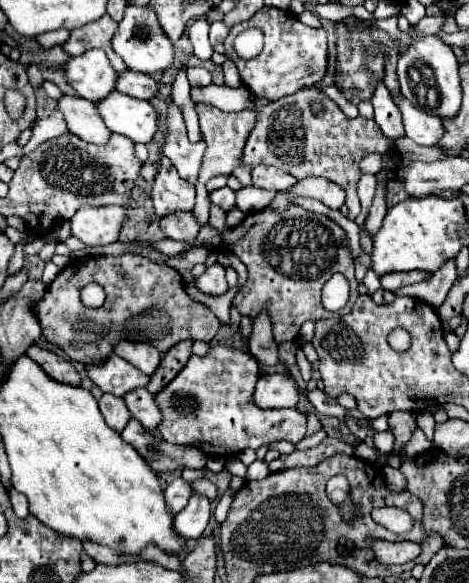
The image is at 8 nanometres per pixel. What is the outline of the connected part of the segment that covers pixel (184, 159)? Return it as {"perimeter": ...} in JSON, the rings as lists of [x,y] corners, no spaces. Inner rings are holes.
{"perimeter":[[[169,102],[163,154],[173,162],[173,166],[179,170],[181,178],[195,184],[203,152],[205,152],[203,138],[199,142],[189,142],[183,110],[175,102]]]}

